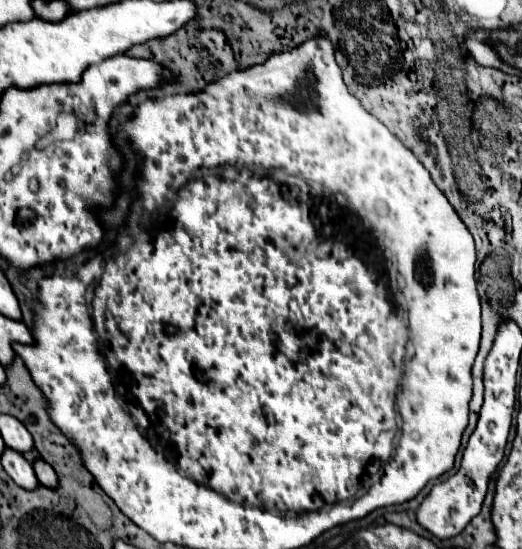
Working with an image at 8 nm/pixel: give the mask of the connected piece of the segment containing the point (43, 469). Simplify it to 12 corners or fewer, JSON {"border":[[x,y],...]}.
{"border":[[34,461],[38,481],[48,489],[58,487],[58,475],[46,461]]}

